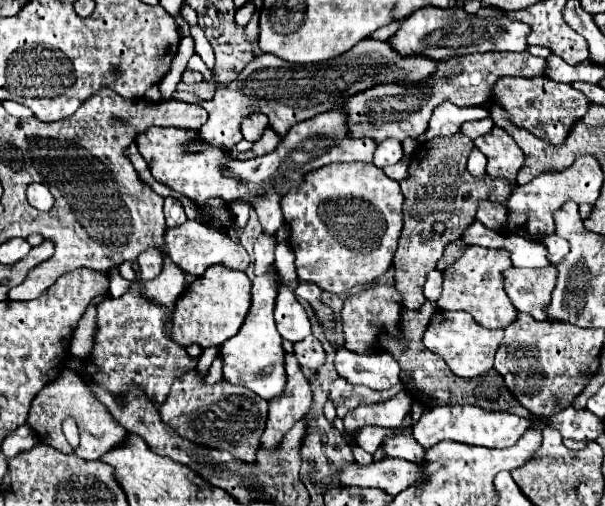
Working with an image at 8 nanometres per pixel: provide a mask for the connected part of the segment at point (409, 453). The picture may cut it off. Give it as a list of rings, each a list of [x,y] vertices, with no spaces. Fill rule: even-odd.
[[[389,435],[389,437],[383,437],[381,447],[383,447],[385,455],[389,455],[389,457],[401,457],[405,461],[423,463],[425,449],[411,435]]]

